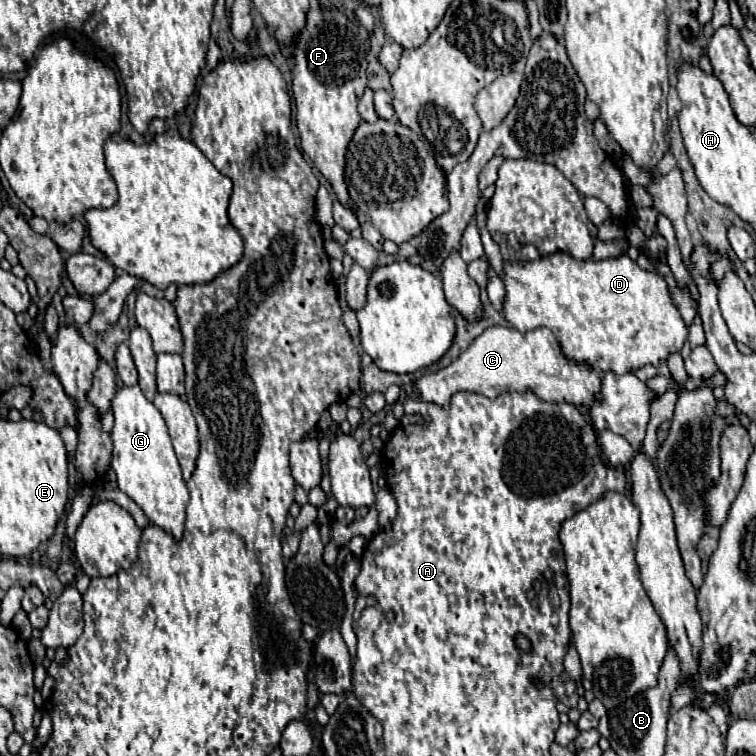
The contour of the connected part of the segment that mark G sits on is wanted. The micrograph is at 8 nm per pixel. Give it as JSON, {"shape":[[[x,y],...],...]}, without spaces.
{"shape":[[[137,384],[119,388],[111,402],[111,408],[115,414],[115,426],[111,432],[111,468],[117,474],[119,490],[125,492],[131,500],[135,500],[135,504],[145,512],[149,522],[173,534],[175,540],[181,540],[189,492],[185,488],[185,480],[181,476],[181,468],[173,452],[171,438],[161,412],[143,396]]]}

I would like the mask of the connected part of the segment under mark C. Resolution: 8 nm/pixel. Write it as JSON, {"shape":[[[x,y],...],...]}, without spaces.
{"shape":[[[491,326],[487,328],[479,338],[475,338],[467,350],[459,354],[457,360],[453,360],[449,366],[437,370],[437,372],[425,372],[417,382],[415,390],[421,400],[435,402],[441,406],[447,406],[451,394],[459,390],[467,392],[477,392],[487,398],[495,398],[503,392],[525,392],[525,390],[535,390],[535,394],[547,402],[571,402],[577,406],[589,406],[593,398],[599,396],[599,372],[595,372],[591,366],[575,366],[571,364],[559,350],[551,330],[547,328],[537,328],[531,332],[519,332],[515,328],[505,328],[505,326]]]}

